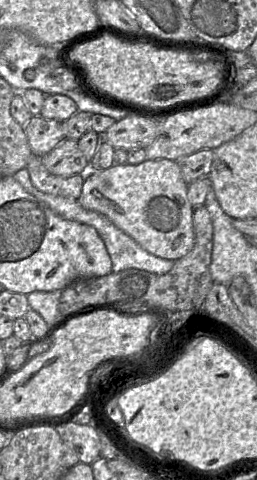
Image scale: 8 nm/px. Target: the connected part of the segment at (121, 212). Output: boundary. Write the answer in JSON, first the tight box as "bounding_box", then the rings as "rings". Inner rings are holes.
{"bounding_box":[79,159,194,261],"rings":[[[168,159],[145,160],[131,165],[112,165],[102,171],[85,174],[79,203],[88,210],[107,217],[117,228],[130,236],[144,250],[156,257],[176,261],[188,254],[194,246],[192,217],[194,207],[187,197],[188,185],[184,182],[177,161]]]}

